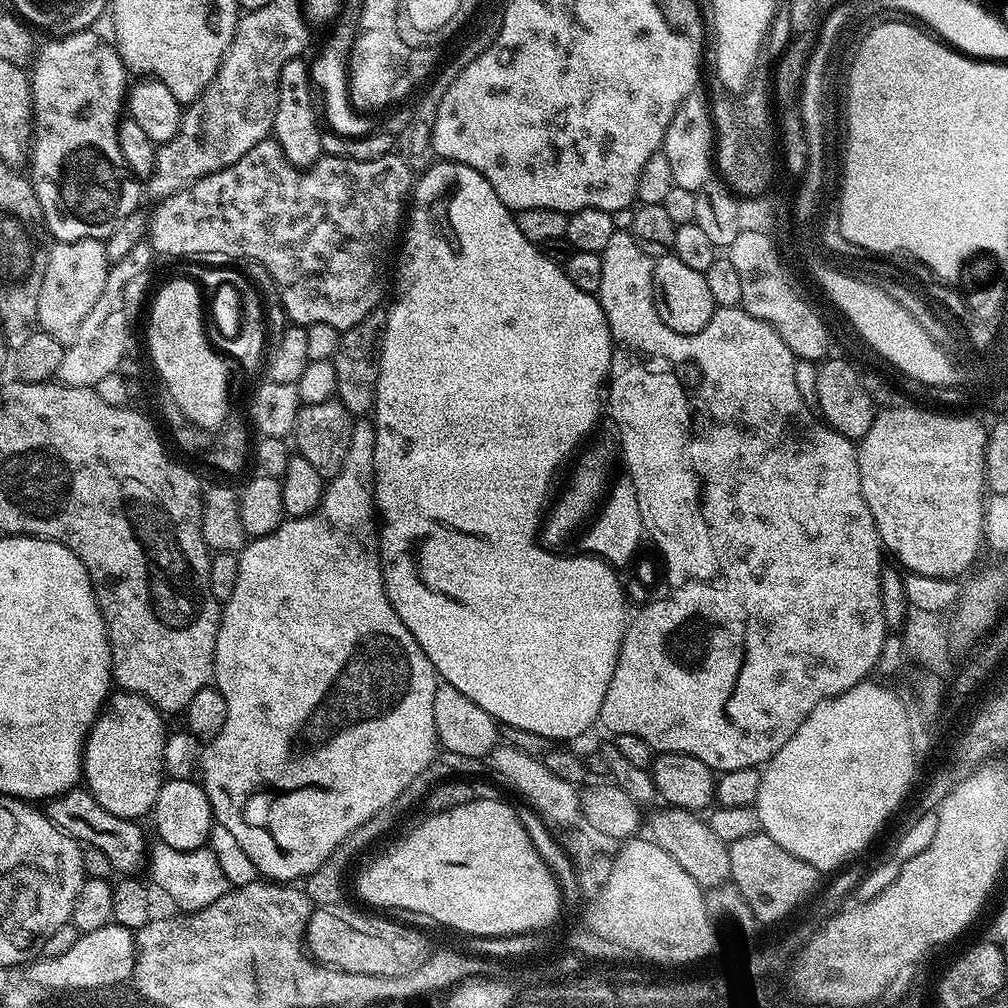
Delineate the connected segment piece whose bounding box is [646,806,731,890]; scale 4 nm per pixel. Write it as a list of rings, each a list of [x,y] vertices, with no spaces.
[[[660,807],[646,824],[658,831],[651,833],[650,838],[690,874],[700,885],[701,889],[711,890],[725,885],[730,879],[730,858],[727,843],[720,840],[719,836],[710,828],[709,823],[693,812],[681,808]]]

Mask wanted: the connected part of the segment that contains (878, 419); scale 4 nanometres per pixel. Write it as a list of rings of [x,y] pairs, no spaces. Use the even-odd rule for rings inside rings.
[[[885,408],[877,411],[870,430],[858,442],[856,461],[862,482],[862,498],[870,506],[880,543],[892,551],[895,563],[914,575],[953,579],[971,566],[985,543],[984,451],[988,428],[972,416],[947,416],[928,408]]]

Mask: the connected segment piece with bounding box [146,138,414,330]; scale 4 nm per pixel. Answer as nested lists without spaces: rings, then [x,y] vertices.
[[[269,138],[258,142],[258,146],[246,150],[242,158],[230,166],[226,166],[217,172],[206,174],[198,178],[187,188],[179,188],[177,192],[172,192],[165,196],[163,200],[155,205],[152,217],[148,220],[147,239],[152,245],[152,249],[161,257],[164,256],[186,256],[185,258],[207,258],[212,262],[230,262],[226,260],[253,260],[256,264],[261,264],[268,271],[268,276],[272,279],[272,284],[276,287],[276,292],[280,295],[280,304],[284,307],[284,312],[289,316],[291,323],[296,326],[307,326],[314,322],[326,322],[326,326],[334,326],[341,330],[352,328],[362,318],[366,318],[371,312],[377,311],[381,307],[380,299],[384,296],[384,283],[390,276],[390,264],[388,259],[393,259],[394,249],[398,244],[398,237],[402,232],[402,221],[406,216],[406,205],[410,200],[410,193],[414,187],[414,173],[412,167],[399,156],[399,154],[389,154],[370,161],[356,161],[354,158],[346,156],[321,155],[310,167],[303,170],[295,168],[282,154],[280,147],[276,145],[275,139]]]

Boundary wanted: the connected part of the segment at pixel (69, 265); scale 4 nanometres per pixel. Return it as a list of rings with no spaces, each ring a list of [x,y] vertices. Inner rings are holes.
[[[75,240],[56,242],[47,249],[42,288],[38,290],[36,323],[39,331],[62,342],[75,338],[82,320],[90,313],[106,284],[110,261],[104,246],[104,240]]]

